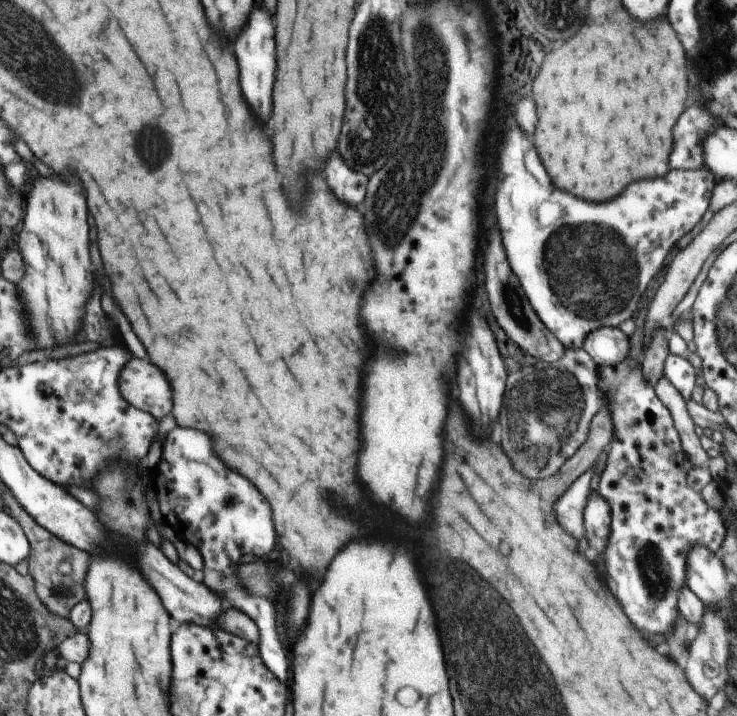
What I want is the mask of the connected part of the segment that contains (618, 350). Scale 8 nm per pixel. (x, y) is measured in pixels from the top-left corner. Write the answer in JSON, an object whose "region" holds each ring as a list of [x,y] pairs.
{"region":[[[600,327],[587,333],[583,349],[601,366],[616,366],[630,350],[629,336],[619,327]]]}

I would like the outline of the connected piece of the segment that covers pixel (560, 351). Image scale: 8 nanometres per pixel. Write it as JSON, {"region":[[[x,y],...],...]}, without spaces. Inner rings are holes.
{"region":[[[492,230],[492,234],[488,236],[488,248],[484,254],[484,276],[486,276],[486,284],[484,288],[488,290],[490,296],[490,306],[492,312],[500,324],[500,328],[518,344],[522,350],[528,350],[533,353],[536,358],[540,358],[545,363],[553,363],[560,360],[565,355],[565,346],[546,328],[546,325],[538,318],[534,309],[529,303],[528,297],[515,274],[512,274],[506,256],[504,256],[504,248],[500,244],[500,234],[498,230]]]}

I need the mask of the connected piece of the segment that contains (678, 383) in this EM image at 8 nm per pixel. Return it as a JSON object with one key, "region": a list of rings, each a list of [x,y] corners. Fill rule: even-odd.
{"region":[[[670,353],[663,366],[663,375],[674,385],[674,388],[687,400],[691,400],[692,390],[695,387],[695,366],[691,359]]]}

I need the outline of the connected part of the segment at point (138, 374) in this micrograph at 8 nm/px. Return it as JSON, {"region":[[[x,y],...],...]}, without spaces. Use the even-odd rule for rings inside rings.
{"region":[[[131,358],[130,364],[124,366],[120,376],[121,394],[126,398],[131,405],[141,411],[150,413],[157,421],[160,421],[164,416],[170,414],[172,410],[172,388],[166,380],[166,376],[148,360],[139,358]]]}

